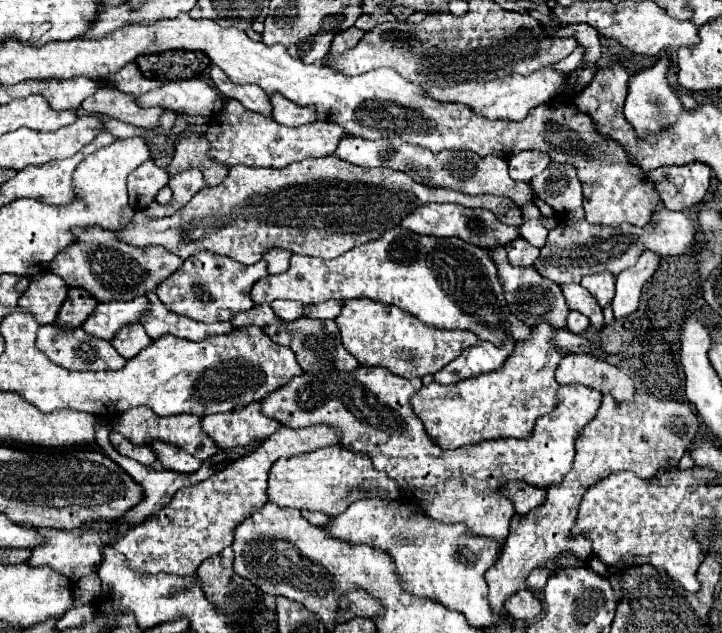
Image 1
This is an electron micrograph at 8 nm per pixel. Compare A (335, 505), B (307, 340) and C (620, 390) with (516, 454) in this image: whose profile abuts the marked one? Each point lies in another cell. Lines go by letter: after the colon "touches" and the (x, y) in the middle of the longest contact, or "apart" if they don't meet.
A: touches (374, 466)
B: touches (331, 370)
C: touches (584, 385)

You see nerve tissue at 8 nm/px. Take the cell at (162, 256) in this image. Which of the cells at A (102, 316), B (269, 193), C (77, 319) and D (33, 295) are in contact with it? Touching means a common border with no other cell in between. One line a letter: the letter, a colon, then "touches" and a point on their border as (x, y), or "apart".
A: touches (122, 299)
B: touches (149, 245)
C: touches (86, 291)
D: touches (59, 276)

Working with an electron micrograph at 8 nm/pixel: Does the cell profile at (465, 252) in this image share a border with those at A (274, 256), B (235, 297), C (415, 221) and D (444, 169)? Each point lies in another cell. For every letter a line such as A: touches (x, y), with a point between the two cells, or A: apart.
A: touches (283, 271)
B: touches (252, 286)
C: touches (443, 237)
D: apart

